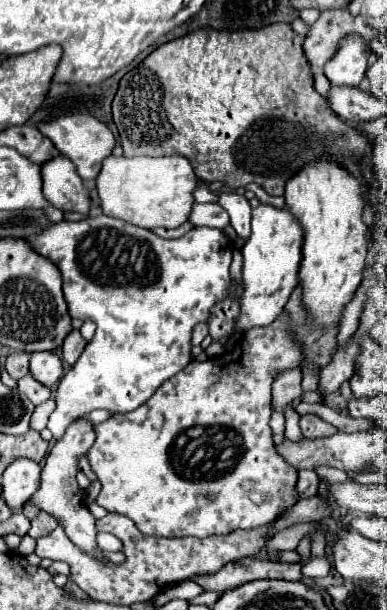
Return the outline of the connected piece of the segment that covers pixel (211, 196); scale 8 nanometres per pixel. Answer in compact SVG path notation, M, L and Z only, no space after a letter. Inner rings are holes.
M200 181L194 191L194 199L197 203L217 203L218 197L208 189L208 183Z

